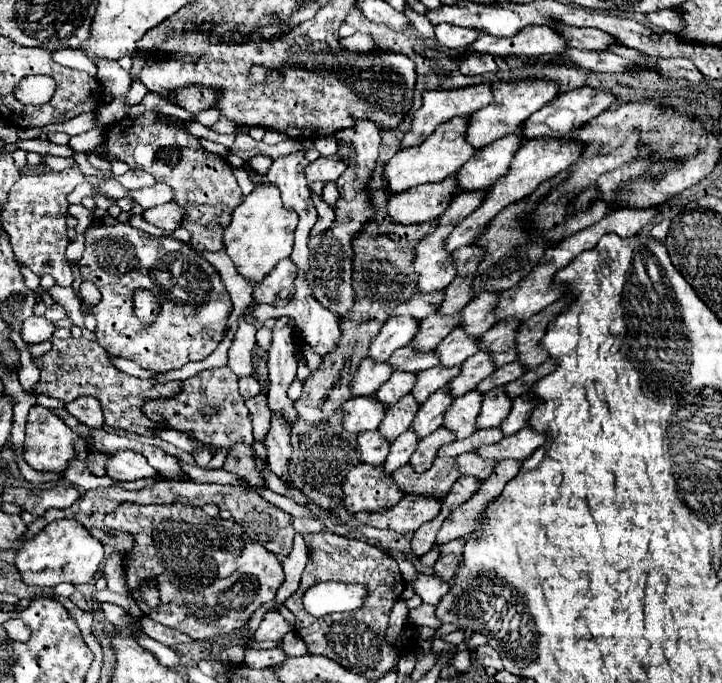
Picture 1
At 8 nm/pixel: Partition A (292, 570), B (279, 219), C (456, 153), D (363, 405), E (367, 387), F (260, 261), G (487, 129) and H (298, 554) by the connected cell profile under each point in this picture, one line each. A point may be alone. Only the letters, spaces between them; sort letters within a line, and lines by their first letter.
A H
B F
C
D
E
G

